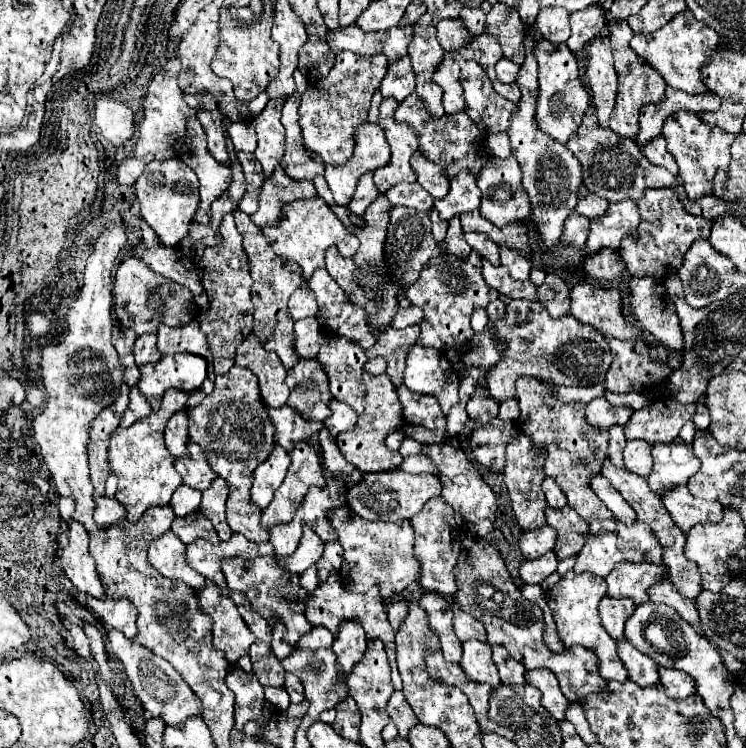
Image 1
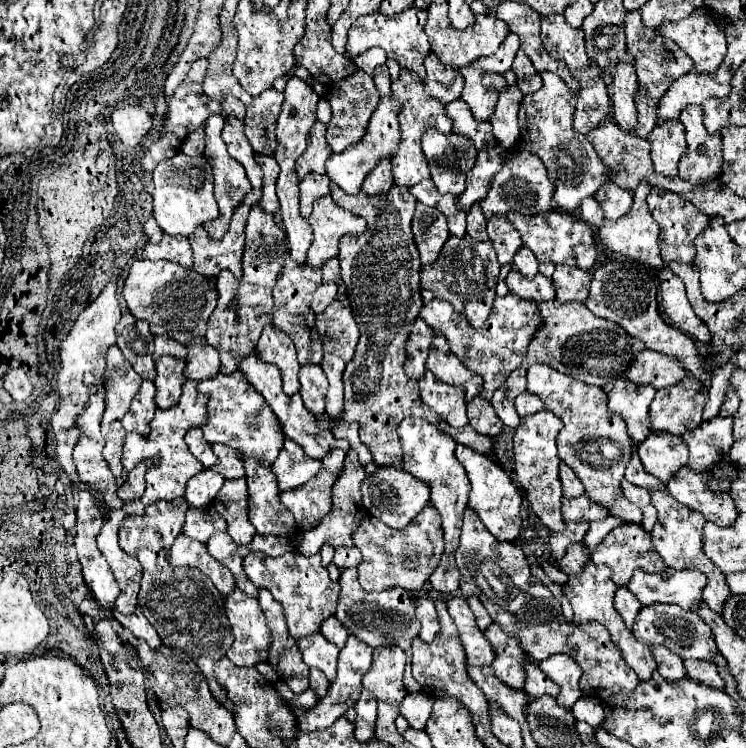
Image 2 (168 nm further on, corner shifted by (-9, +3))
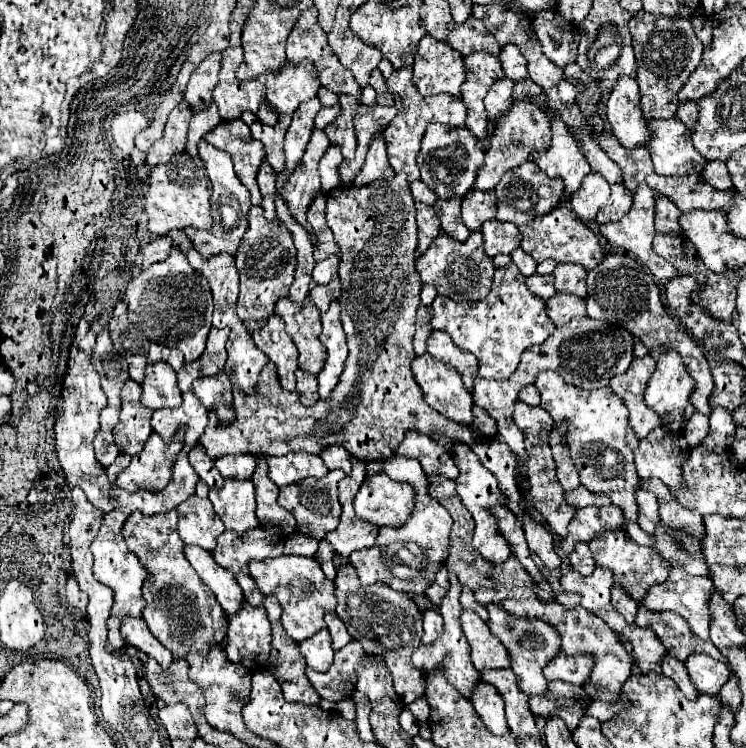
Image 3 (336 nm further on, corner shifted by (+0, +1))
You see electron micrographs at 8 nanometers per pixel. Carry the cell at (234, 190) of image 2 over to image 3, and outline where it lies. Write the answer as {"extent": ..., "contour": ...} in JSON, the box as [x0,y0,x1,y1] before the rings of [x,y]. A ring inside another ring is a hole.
{"extent":[184,140,250,256],"contour":[[[200,140],[198,142],[198,152],[200,152],[200,158],[206,166],[206,172],[208,172],[208,178],[212,182],[212,196],[210,196],[210,206],[212,206],[212,218],[214,218],[214,224],[210,230],[197,230],[191,227],[186,228],[184,231],[186,236],[190,236],[192,240],[192,246],[204,256],[214,256],[214,254],[220,254],[220,252],[228,252],[228,254],[236,254],[236,248],[238,248],[238,242],[242,240],[246,228],[248,228],[248,210],[250,210],[250,194],[246,192],[246,186],[242,186],[242,182],[238,180],[238,176],[234,174],[234,166],[232,166],[232,158],[230,154],[214,148],[212,144],[208,144],[206,140]]]}

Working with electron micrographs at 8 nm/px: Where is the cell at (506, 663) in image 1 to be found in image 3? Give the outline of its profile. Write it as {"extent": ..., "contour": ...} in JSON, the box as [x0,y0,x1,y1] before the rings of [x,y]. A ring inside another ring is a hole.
{"extent":[530,680,590,730],"contour":[[[554,680],[542,696],[530,696],[530,710],[536,716],[560,716],[570,730],[582,720],[582,710],[590,704],[590,698],[580,686]]]}

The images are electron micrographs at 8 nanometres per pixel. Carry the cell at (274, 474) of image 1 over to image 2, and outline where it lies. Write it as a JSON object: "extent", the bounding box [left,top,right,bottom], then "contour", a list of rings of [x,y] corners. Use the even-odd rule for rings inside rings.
{"extent":[271,438,321,490],"contour":[[[285,438],[283,448],[271,466],[281,490],[303,486],[307,480],[315,478],[315,474],[319,474],[321,468],[321,462],[305,456],[303,448],[291,438]]]}

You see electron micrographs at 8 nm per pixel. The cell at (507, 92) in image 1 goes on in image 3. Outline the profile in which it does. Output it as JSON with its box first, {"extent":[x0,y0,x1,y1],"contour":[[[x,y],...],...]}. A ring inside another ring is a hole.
{"extent":[512,78,542,100],"contour":[[[526,78],[526,80],[518,80],[514,84],[514,90],[512,90],[512,96],[514,100],[526,100],[528,96],[534,96],[534,94],[540,94],[542,88],[538,84],[534,84],[534,80]]]}

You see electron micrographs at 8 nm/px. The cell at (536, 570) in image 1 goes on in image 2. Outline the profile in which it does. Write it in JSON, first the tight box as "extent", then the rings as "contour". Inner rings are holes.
{"extent":[557,542,589,574],"contour":[[[583,542],[573,544],[567,548],[567,554],[557,560],[557,566],[565,572],[565,574],[579,574],[583,572],[583,566],[589,562],[589,554],[587,548],[583,546]]]}

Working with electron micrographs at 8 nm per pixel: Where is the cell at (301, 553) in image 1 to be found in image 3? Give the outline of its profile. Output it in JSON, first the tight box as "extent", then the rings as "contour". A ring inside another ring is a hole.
{"extent":[316,540,334,564],"contour":[[[320,540],[320,546],[318,546],[318,552],[316,552],[316,560],[322,564],[322,562],[328,562],[328,560],[332,560],[332,556],[334,556],[334,548],[326,542],[326,540]]]}

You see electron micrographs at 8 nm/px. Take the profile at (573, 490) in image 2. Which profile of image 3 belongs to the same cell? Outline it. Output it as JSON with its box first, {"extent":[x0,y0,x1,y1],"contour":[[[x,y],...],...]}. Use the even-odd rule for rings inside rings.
{"extent":[550,426,580,490],"contour":[[[554,426],[554,430],[550,432],[550,448],[552,448],[552,454],[554,454],[558,480],[560,480],[562,488],[564,490],[574,490],[574,488],[580,486],[580,478],[578,478],[578,470],[576,470],[572,458],[568,456],[562,434],[564,434],[564,428]]]}

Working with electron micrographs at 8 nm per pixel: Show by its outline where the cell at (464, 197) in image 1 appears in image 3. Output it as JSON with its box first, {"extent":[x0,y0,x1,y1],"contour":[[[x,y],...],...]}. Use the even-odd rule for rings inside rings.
{"extent":[472,102,550,192],"contour":[[[514,102],[510,112],[506,116],[502,116],[500,122],[496,124],[496,130],[490,138],[490,148],[484,152],[486,162],[478,170],[478,176],[476,176],[472,188],[478,188],[480,192],[492,190],[500,182],[500,178],[506,170],[516,168],[522,162],[526,162],[530,158],[532,150],[546,150],[548,144],[550,144],[550,124],[548,124],[546,114],[540,108],[536,108],[534,104]]]}

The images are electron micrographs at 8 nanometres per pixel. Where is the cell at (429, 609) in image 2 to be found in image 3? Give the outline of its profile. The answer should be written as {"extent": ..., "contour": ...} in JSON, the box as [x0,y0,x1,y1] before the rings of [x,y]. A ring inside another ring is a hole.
{"extent":[422,608,442,644],"contour":[[[432,608],[424,610],[422,614],[422,620],[424,620],[424,636],[422,636],[422,644],[432,644],[440,632],[442,632],[442,616],[440,612],[434,612]]]}

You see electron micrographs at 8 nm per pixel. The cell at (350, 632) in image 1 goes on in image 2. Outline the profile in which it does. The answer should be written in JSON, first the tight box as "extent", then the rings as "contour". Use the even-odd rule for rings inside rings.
{"extent":[299,636,373,732],"contour":[[[349,636],[345,648],[339,654],[339,670],[337,670],[337,678],[331,684],[331,690],[325,698],[319,700],[319,704],[315,708],[309,708],[305,712],[299,714],[299,728],[313,732],[313,730],[325,730],[329,728],[337,718],[345,716],[345,712],[349,708],[353,708],[353,704],[357,702],[363,686],[361,686],[361,676],[371,668],[371,652],[373,648],[369,648],[365,642],[359,642],[355,636]]]}

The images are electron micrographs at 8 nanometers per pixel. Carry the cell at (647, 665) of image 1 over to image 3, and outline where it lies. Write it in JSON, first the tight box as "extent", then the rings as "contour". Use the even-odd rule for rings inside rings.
{"extent":[662,656,698,698],"contour":[[[664,656],[662,658],[662,674],[670,676],[678,684],[678,688],[682,690],[684,696],[688,696],[688,698],[696,698],[698,696],[698,690],[688,680],[688,672],[686,672],[684,662],[680,662],[680,660],[672,658],[672,656]]]}

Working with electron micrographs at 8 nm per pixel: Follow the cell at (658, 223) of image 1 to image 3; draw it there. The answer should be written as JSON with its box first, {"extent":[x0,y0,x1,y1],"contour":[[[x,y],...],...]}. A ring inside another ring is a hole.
{"extent":[654,192,682,234],"contour":[[[654,192],[654,200],[656,200],[656,218],[654,218],[654,224],[656,224],[656,232],[658,234],[680,234],[682,228],[680,228],[680,210],[670,204],[670,200],[666,200],[664,196],[658,196],[658,192]]]}

